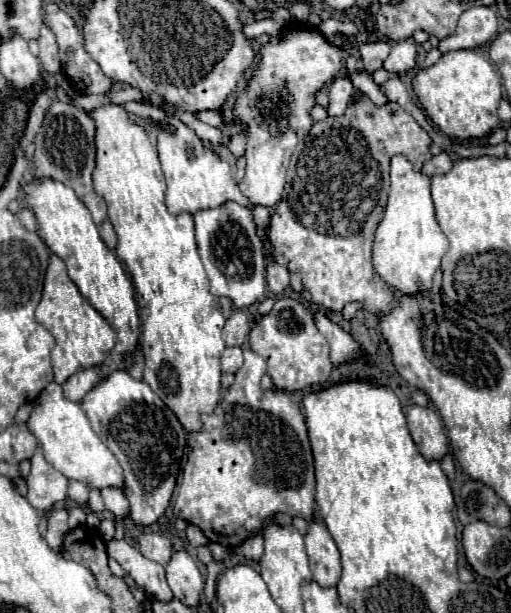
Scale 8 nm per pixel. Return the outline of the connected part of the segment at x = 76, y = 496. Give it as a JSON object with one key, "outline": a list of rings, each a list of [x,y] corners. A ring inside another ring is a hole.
{"outline":[[[72,480],[70,488],[68,488],[68,498],[72,498],[74,502],[78,502],[80,506],[88,506],[88,486],[84,486],[82,482]]]}

